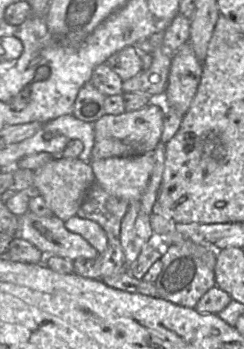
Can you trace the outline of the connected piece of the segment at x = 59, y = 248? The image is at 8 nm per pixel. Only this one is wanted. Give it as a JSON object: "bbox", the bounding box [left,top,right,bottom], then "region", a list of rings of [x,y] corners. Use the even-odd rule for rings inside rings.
{"bbox":[16,212,99,261],"region":[[[31,212],[18,216],[16,237],[27,240],[45,256],[58,256],[75,261],[93,259],[99,252],[81,235],[66,229],[57,216],[40,217]]]}

